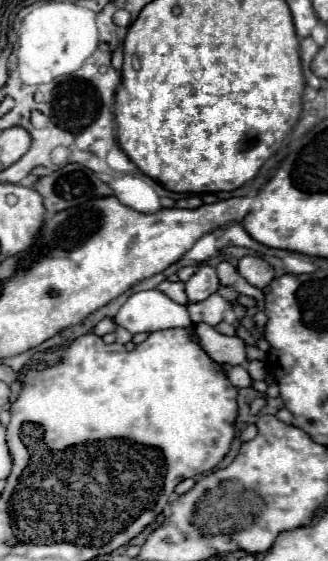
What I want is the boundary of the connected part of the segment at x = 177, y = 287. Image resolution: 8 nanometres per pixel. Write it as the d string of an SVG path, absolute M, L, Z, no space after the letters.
M165 280L165 282L161 282L155 290L167 294L167 296L169 296L171 300L175 300L177 304L187 304L187 302L189 302L189 300L187 300L187 294L185 294L185 290L183 290L183 282L169 282L169 280Z

